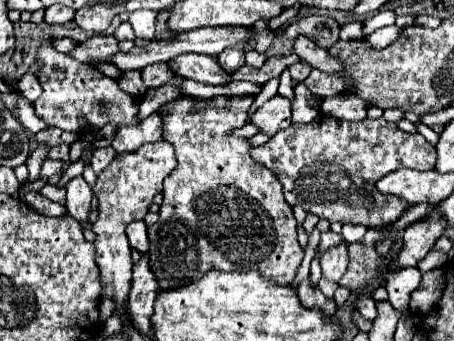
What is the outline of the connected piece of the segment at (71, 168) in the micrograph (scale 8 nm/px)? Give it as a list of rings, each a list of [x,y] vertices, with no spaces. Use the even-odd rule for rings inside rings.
[[[82,158],[75,163],[69,164],[67,169],[63,172],[57,186],[63,188],[71,178],[81,175],[84,170],[84,165],[84,160]]]

